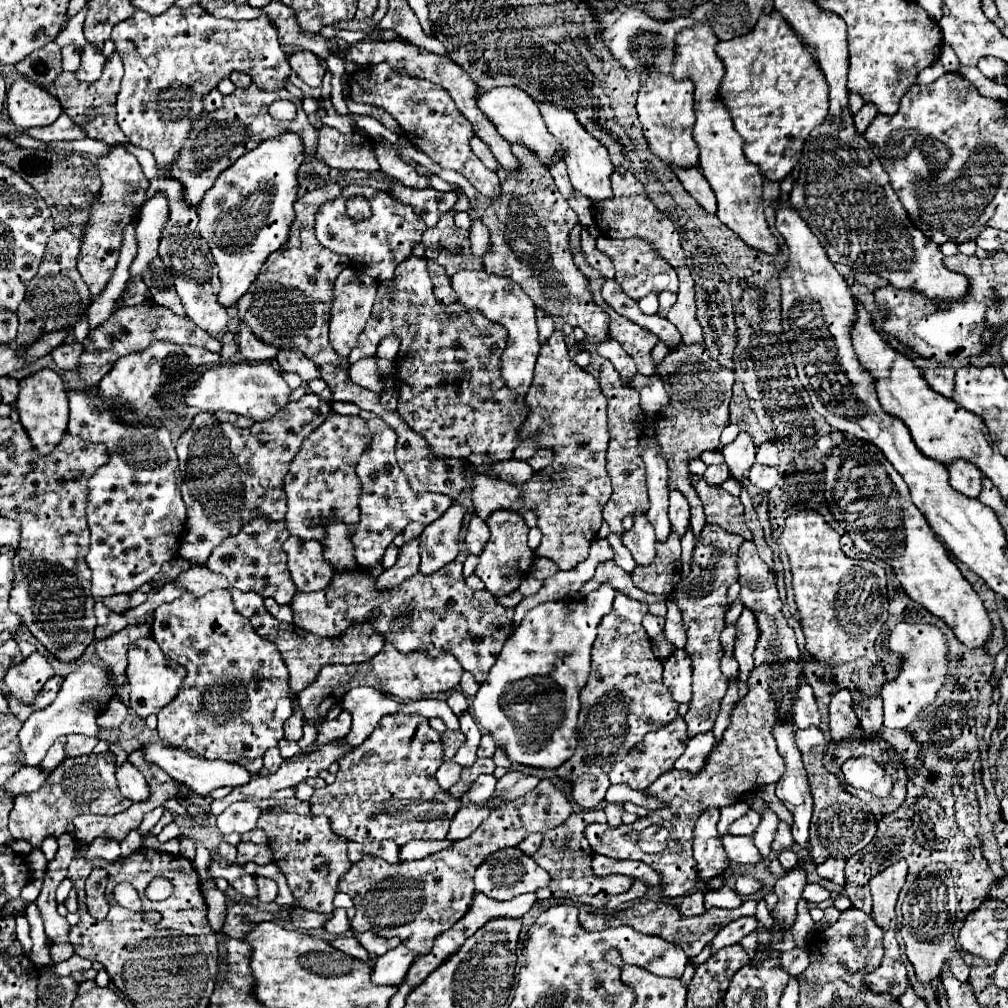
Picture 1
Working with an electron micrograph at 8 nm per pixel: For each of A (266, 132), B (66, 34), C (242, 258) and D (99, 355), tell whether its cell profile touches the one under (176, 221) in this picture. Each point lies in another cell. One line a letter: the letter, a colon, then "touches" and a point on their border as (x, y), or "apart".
A: touches (182, 189)
B: apart
C: touches (213, 258)
D: touches (200, 326)

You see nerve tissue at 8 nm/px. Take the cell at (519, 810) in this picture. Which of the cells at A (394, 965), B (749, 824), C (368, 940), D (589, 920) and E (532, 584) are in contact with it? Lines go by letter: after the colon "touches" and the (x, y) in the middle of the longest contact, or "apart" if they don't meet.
A: touches (410, 948)
B: apart
C: touches (382, 935)
D: apart
E: apart

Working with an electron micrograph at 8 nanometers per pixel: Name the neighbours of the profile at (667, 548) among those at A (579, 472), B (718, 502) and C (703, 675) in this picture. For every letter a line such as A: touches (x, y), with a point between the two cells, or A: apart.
A: apart
B: apart
C: touches (674, 587)

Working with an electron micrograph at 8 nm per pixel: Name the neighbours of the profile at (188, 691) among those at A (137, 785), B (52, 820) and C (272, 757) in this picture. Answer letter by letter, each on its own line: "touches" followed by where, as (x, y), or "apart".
A: apart
B: apart
C: touches (269, 749)

